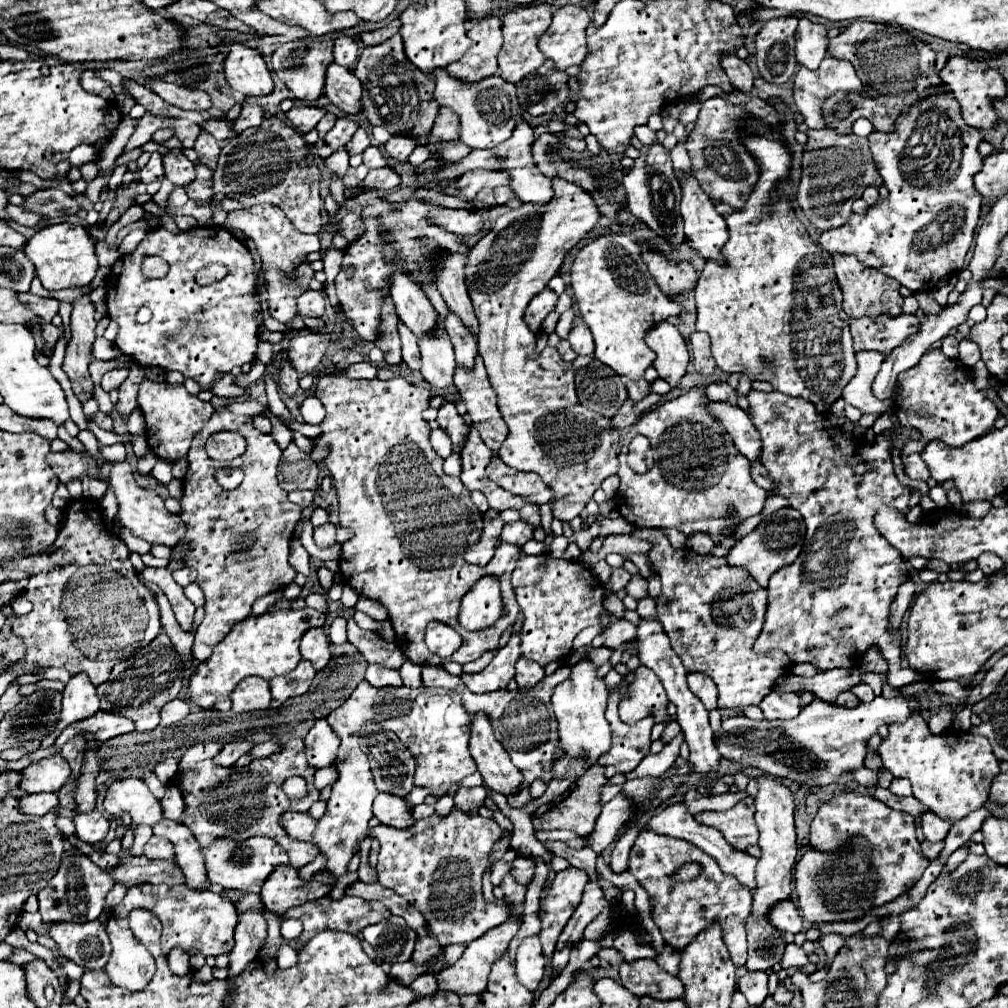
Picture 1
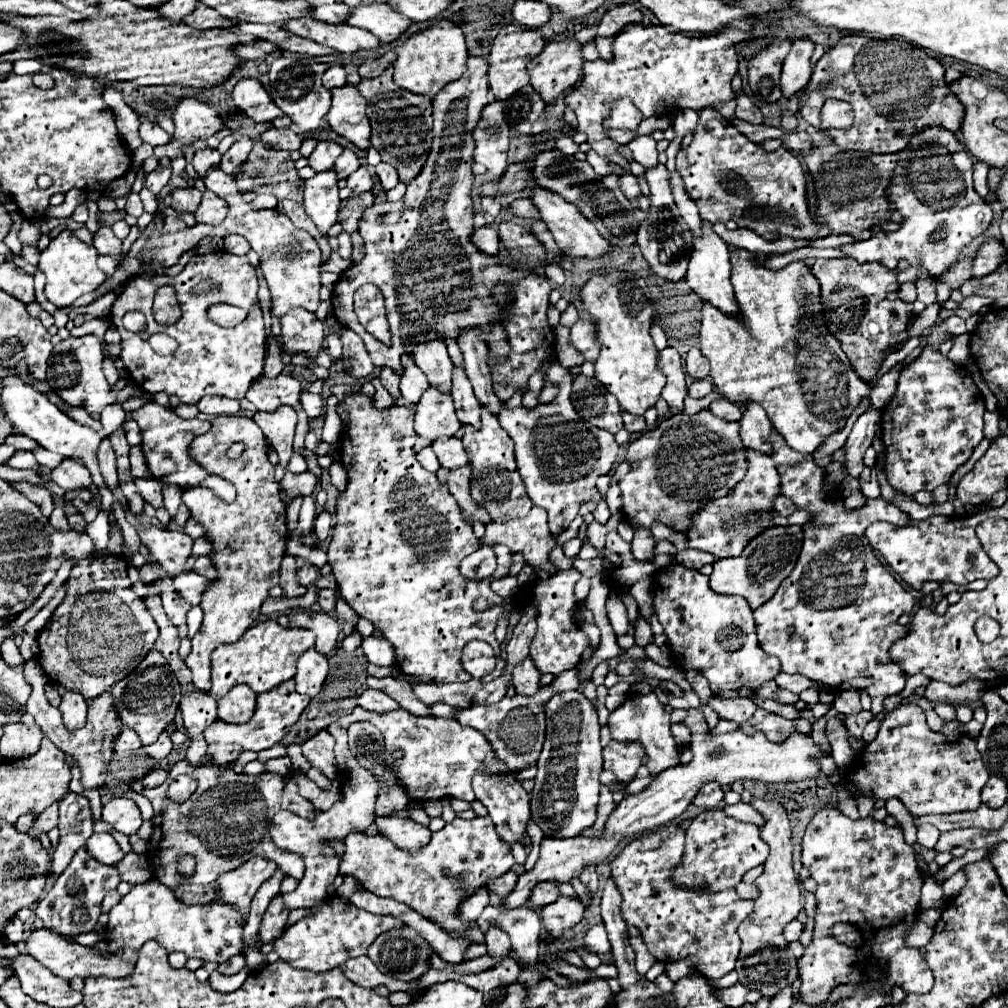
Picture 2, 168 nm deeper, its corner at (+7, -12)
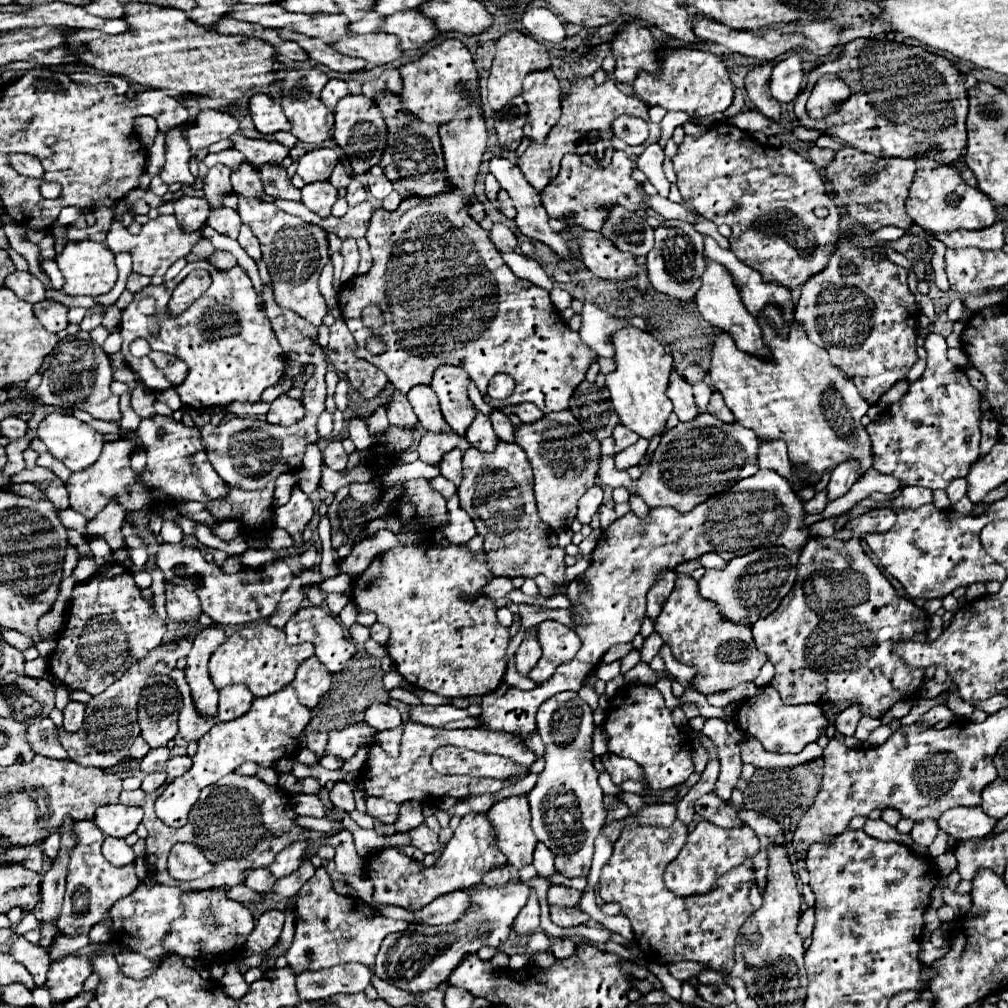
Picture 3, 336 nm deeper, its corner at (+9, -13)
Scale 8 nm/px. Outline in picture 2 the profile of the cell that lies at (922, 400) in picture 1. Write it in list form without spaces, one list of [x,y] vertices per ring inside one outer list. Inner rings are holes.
[[[923,347],[919,359],[909,365],[897,381],[897,389],[883,409],[883,443],[885,443],[885,471],[893,489],[913,497],[919,491],[933,491],[937,485],[947,483],[959,465],[963,465],[973,449],[981,443],[983,435],[983,397],[973,383],[969,371],[937,352],[937,347]]]

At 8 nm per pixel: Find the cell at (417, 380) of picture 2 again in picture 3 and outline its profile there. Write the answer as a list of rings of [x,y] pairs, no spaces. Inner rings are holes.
[[[415,386],[407,400],[413,406],[413,412],[417,414],[421,426],[429,432],[449,432],[449,424],[445,424],[445,418],[441,416],[437,394],[429,386]]]

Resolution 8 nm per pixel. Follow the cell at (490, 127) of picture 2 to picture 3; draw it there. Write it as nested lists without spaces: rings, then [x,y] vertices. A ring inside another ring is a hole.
[[[491,158],[491,160],[489,160],[489,172],[499,180],[501,188],[505,188],[505,190],[509,192],[509,196],[511,196],[515,208],[517,208],[515,224],[517,224],[519,232],[525,234],[527,238],[533,238],[533,240],[539,240],[539,242],[547,244],[561,260],[573,260],[573,252],[571,252],[567,240],[565,240],[559,232],[551,230],[551,226],[549,226],[549,216],[547,216],[547,212],[545,212],[545,208],[543,208],[543,204],[541,204],[539,192],[525,180],[525,176],[519,172],[519,168],[517,168],[513,162],[509,162],[507,158]]]

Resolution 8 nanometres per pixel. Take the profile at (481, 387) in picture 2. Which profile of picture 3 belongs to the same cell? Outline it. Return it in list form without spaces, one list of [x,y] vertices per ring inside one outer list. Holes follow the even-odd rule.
[[[495,410],[489,418],[491,418],[493,428],[495,428],[495,432],[497,432],[497,436],[499,436],[501,440],[505,440],[505,442],[515,442],[515,440],[513,440],[513,424],[511,424],[511,420],[509,420],[505,414],[501,414],[499,410]]]

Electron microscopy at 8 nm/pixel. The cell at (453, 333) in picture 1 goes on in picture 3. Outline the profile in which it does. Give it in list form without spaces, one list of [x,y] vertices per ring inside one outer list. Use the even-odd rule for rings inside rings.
[[[477,412],[477,418],[473,420],[473,424],[467,430],[467,440],[473,448],[479,448],[481,452],[493,452],[499,438],[493,432],[491,420],[487,416],[483,416],[481,412]]]

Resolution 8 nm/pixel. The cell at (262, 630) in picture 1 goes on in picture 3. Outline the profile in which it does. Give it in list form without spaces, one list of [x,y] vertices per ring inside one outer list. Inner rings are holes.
[[[247,626],[231,634],[215,650],[209,660],[209,676],[219,690],[231,684],[245,684],[253,696],[269,696],[291,684],[299,664],[303,664],[305,658],[311,658],[313,654],[313,644],[289,646],[285,642],[285,632],[279,628],[263,626],[259,628],[259,634],[255,634],[255,630],[249,630]]]

